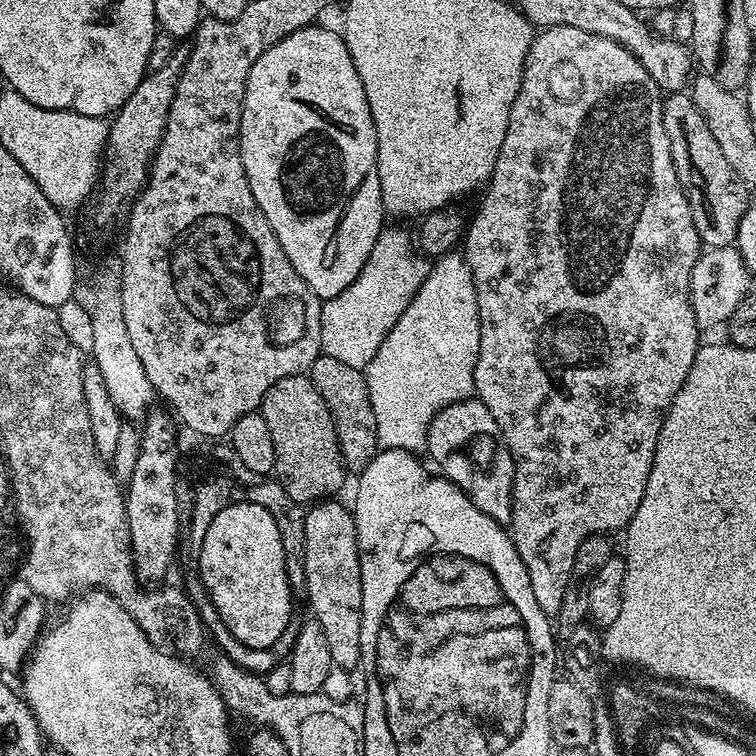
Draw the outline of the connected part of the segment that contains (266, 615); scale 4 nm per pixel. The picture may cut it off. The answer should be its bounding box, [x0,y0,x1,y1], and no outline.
[198,500,293,648]

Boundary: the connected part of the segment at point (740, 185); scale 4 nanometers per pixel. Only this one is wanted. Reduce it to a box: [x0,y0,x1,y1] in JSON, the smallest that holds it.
[662,91,750,248]

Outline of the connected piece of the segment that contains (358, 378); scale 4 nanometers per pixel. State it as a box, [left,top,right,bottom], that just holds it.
[310,354,380,474]

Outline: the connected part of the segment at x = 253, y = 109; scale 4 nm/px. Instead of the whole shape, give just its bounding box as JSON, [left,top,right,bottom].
[240,26,386,301]

